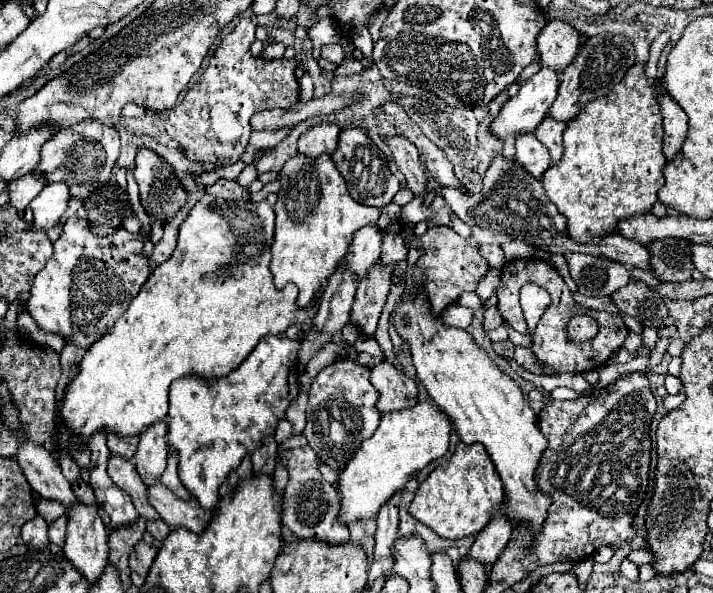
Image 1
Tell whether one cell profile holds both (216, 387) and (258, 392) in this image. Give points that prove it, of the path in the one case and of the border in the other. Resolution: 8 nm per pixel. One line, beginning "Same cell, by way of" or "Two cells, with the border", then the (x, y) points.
Same cell, by way of (237, 391)

